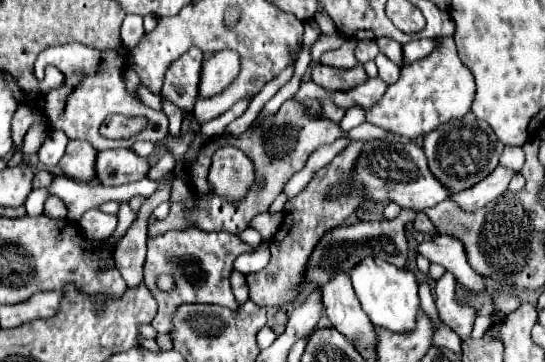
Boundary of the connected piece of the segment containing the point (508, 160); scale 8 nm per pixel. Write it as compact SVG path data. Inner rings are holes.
M505 147L503 155L501 155L501 165L519 171L525 163L525 153L521 147Z

